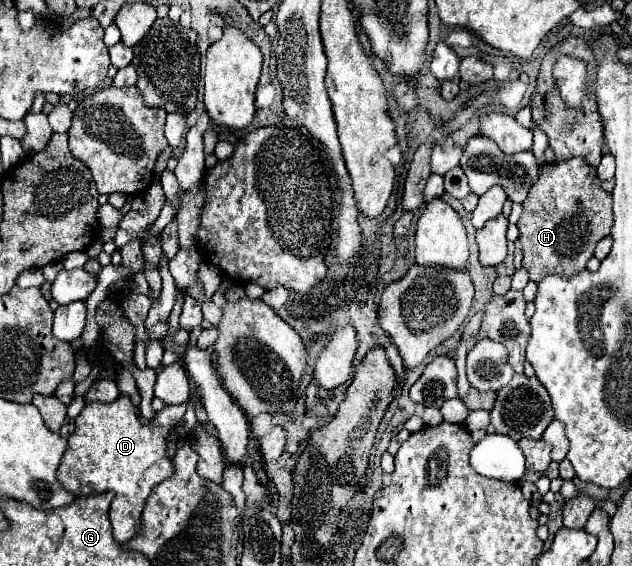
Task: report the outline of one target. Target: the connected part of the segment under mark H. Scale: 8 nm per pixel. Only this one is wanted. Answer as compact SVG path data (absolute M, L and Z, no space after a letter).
M569 158L555 164L541 166L537 182L531 186L527 200L523 202L523 214L517 222L519 228L519 244L523 252L523 266L529 270L529 276L533 282L541 282L547 274L559 274L559 276L573 276L581 270L585 270L589 258L593 256L595 244L611 234L613 226L613 206L611 206L611 194L603 190L597 182L591 180L591 174L595 168L591 168L583 158Z

